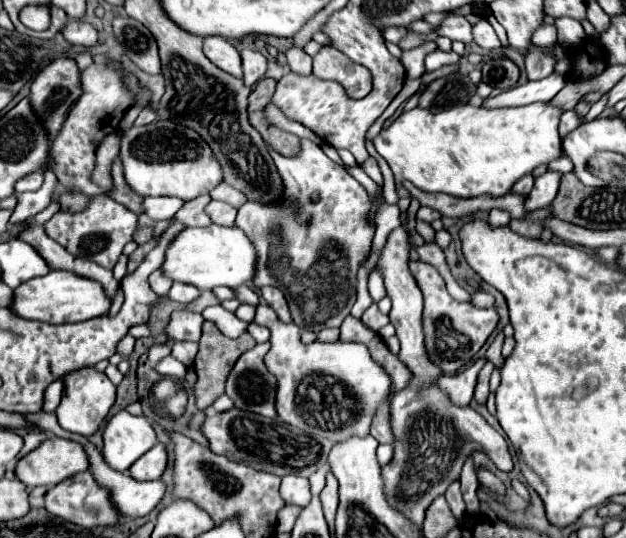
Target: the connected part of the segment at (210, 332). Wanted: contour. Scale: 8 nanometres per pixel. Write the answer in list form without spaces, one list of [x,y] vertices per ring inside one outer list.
[[[205,322],[205,324],[203,324],[203,336],[201,336],[201,340],[199,340],[199,354],[197,354],[195,364],[193,364],[193,366],[195,366],[195,372],[197,372],[197,382],[195,382],[193,390],[195,390],[197,406],[199,406],[201,410],[207,410],[221,394],[225,394],[225,380],[227,380],[231,368],[235,366],[237,358],[239,358],[243,352],[251,350],[255,344],[257,344],[257,342],[255,342],[247,332],[245,332],[241,338],[235,338],[235,340],[233,340],[233,338],[223,336],[213,322]]]

